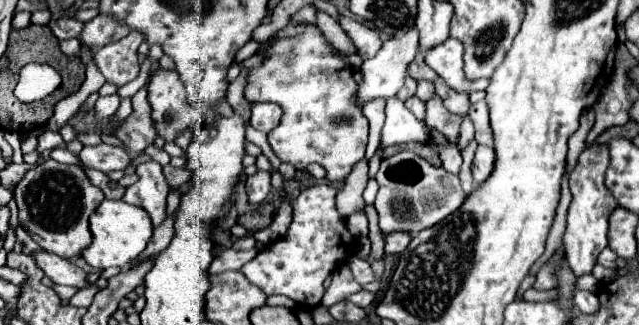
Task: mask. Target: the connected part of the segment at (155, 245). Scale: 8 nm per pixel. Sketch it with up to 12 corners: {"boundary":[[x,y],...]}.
{"boundary":[[176,213],[154,229],[152,241],[131,263],[135,265],[164,251],[174,237]]}

